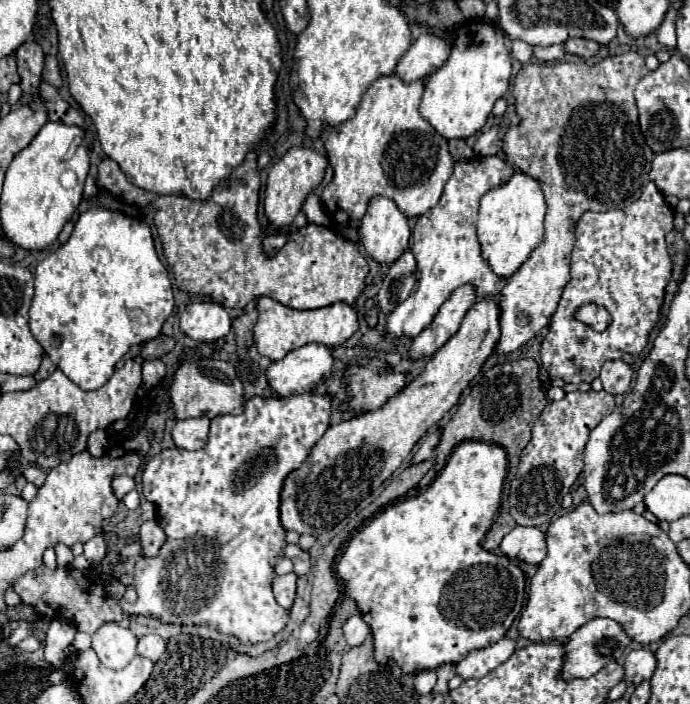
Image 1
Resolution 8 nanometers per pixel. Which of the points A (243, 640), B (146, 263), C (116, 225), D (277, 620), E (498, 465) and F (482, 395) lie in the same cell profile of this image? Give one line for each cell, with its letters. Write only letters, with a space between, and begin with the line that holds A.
A D
B C
E
F

